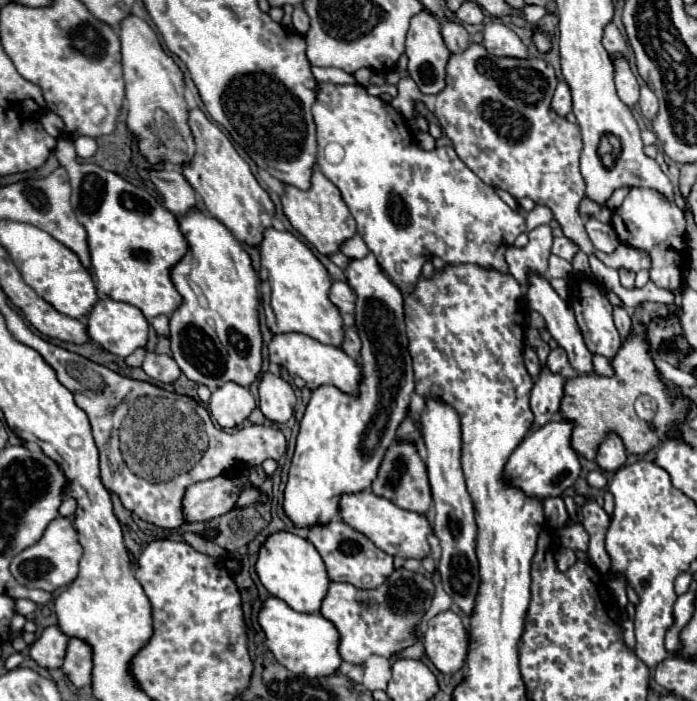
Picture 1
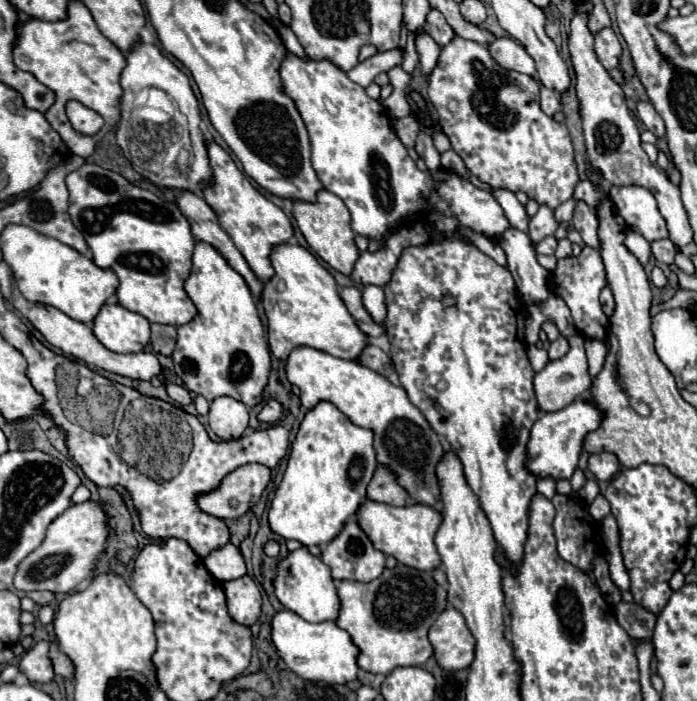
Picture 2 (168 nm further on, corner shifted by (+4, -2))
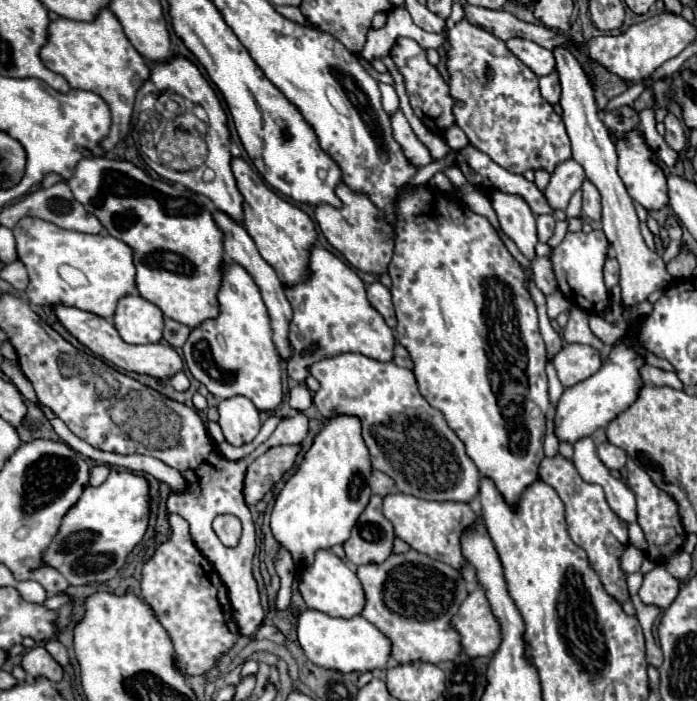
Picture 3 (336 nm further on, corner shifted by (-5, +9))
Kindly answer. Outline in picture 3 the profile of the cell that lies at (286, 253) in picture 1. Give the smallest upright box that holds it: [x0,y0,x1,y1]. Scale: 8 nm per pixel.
[286,247,396,381]

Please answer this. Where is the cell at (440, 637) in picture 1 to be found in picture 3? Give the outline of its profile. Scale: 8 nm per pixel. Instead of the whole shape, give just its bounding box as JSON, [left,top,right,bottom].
[452,589,500,657]

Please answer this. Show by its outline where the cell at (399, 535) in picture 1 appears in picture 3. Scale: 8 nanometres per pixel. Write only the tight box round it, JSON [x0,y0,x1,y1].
[384,493,480,569]

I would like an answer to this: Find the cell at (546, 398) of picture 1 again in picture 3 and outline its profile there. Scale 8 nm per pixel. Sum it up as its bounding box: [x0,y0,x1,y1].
[554,343,602,387]

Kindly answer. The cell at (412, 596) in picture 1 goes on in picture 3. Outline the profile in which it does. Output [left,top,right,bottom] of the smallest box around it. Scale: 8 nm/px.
[358,549,468,663]

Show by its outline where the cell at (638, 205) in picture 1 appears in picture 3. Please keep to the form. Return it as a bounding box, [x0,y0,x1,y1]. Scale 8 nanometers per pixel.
[616,129,668,209]

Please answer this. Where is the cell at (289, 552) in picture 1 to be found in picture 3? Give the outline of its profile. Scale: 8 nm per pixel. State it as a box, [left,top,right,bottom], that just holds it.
[300,551,366,619]

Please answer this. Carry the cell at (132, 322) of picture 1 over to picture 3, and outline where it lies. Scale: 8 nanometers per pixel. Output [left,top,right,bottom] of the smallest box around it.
[112,293,164,343]

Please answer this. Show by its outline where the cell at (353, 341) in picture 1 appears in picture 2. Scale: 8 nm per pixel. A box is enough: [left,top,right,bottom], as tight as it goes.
[357,344,393,376]

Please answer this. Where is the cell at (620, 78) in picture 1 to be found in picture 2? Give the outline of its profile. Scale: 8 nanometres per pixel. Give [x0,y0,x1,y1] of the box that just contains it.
[595,28,625,84]

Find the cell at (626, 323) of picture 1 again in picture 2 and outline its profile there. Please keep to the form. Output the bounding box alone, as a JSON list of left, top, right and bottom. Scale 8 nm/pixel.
[601,286,615,318]

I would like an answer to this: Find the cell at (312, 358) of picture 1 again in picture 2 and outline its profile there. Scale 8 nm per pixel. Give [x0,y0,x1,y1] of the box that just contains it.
[285,346,443,504]

